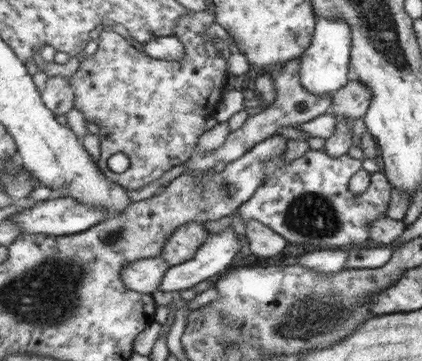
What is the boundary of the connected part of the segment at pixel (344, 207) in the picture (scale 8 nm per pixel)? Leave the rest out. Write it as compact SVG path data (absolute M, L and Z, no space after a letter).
M307 149L299 158L290 163L284 162L284 152L271 159L265 166L264 178L255 194L236 208L237 216L245 224L256 220L271 228L279 236L285 237L291 244L309 244L309 246L322 246L329 248L347 249L349 244L361 244L369 240L368 224L376 218L386 216L389 200L389 184L379 170L370 174L369 184L360 194L351 194L347 190L347 180L359 170L361 159L349 157L347 153L338 157L329 157L325 151Z

